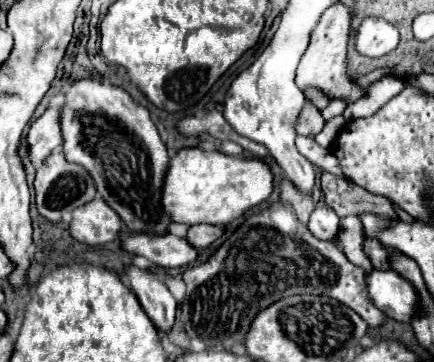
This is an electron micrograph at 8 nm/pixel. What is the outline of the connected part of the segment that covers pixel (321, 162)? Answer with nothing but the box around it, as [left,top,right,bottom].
[295,136,343,177]

